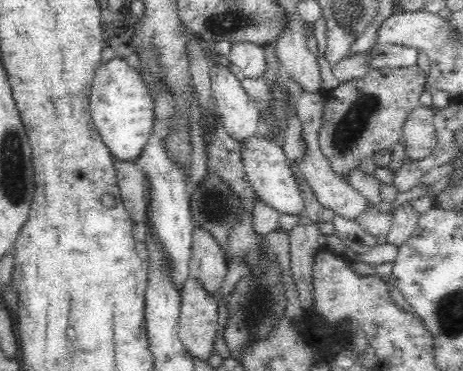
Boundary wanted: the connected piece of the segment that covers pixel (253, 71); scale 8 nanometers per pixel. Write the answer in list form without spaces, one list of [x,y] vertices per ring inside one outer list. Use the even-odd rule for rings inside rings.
[[[232,41],[231,50],[226,63],[230,65],[240,77],[252,79],[261,78],[266,71],[266,60],[263,48],[254,43]]]

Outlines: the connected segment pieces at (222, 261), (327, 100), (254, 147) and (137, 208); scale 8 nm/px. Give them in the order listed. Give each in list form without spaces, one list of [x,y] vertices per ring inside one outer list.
[[[198,227],[192,230],[189,277],[198,280],[207,293],[220,290],[226,276],[227,260],[216,239]]]
[[[417,65],[413,66],[406,66],[405,68],[390,68],[390,67],[383,67],[378,69],[372,69],[370,70],[366,75],[363,76],[363,78],[356,78],[351,79],[347,82],[342,82],[342,84],[339,84],[337,88],[334,88],[330,91],[328,91],[324,95],[324,104],[323,104],[323,116],[321,120],[322,127],[319,131],[319,147],[322,151],[322,154],[330,161],[332,170],[339,174],[340,176],[344,176],[346,178],[346,175],[351,171],[354,170],[356,167],[359,166],[360,162],[364,158],[373,157],[376,152],[379,150],[388,150],[393,144],[396,144],[398,140],[400,140],[402,134],[403,134],[403,127],[406,123],[408,114],[414,109],[419,107],[419,101],[420,96],[425,91],[424,84],[426,83],[427,78],[425,75],[418,69]]]
[[[254,135],[241,145],[241,157],[244,163],[246,180],[250,182],[256,195],[270,208],[278,213],[305,214],[305,200],[302,197],[302,188],[292,170],[292,161],[285,155],[284,149],[266,139]]]
[[[115,159],[116,179],[121,198],[134,223],[146,219],[148,183],[135,161]]]

